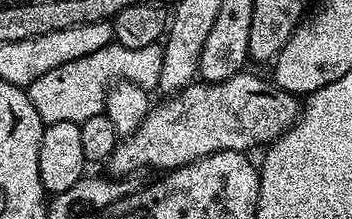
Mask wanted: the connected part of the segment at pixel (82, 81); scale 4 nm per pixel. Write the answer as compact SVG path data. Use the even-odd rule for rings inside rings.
M117 43L100 47L100 51L92 51L92 55L80 55L80 59L72 59L72 63L64 63L64 67L56 67L40 79L28 86L32 107L40 115L46 125L52 123L76 123L81 125L84 119L92 119L92 115L100 115L106 111L106 95L119 79L125 79L139 85L147 91L158 89L160 67L162 66L161 44L129 49Z

